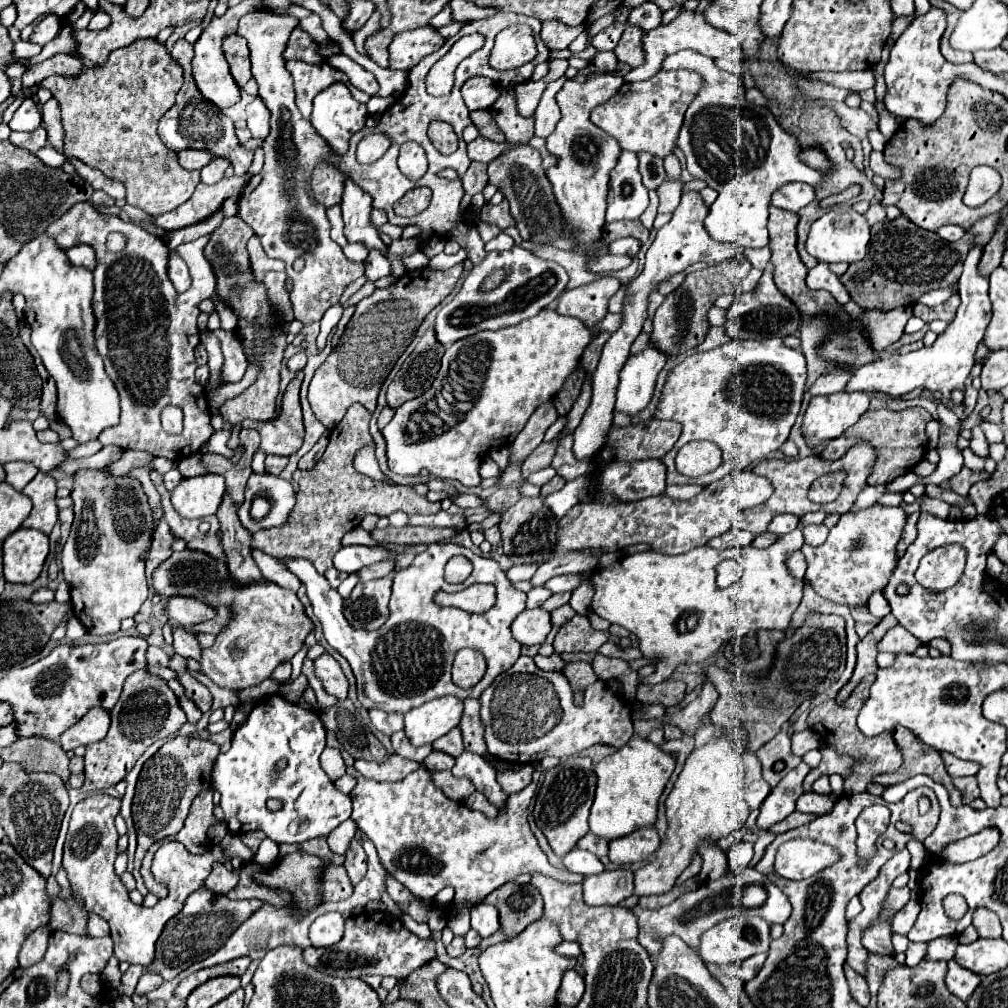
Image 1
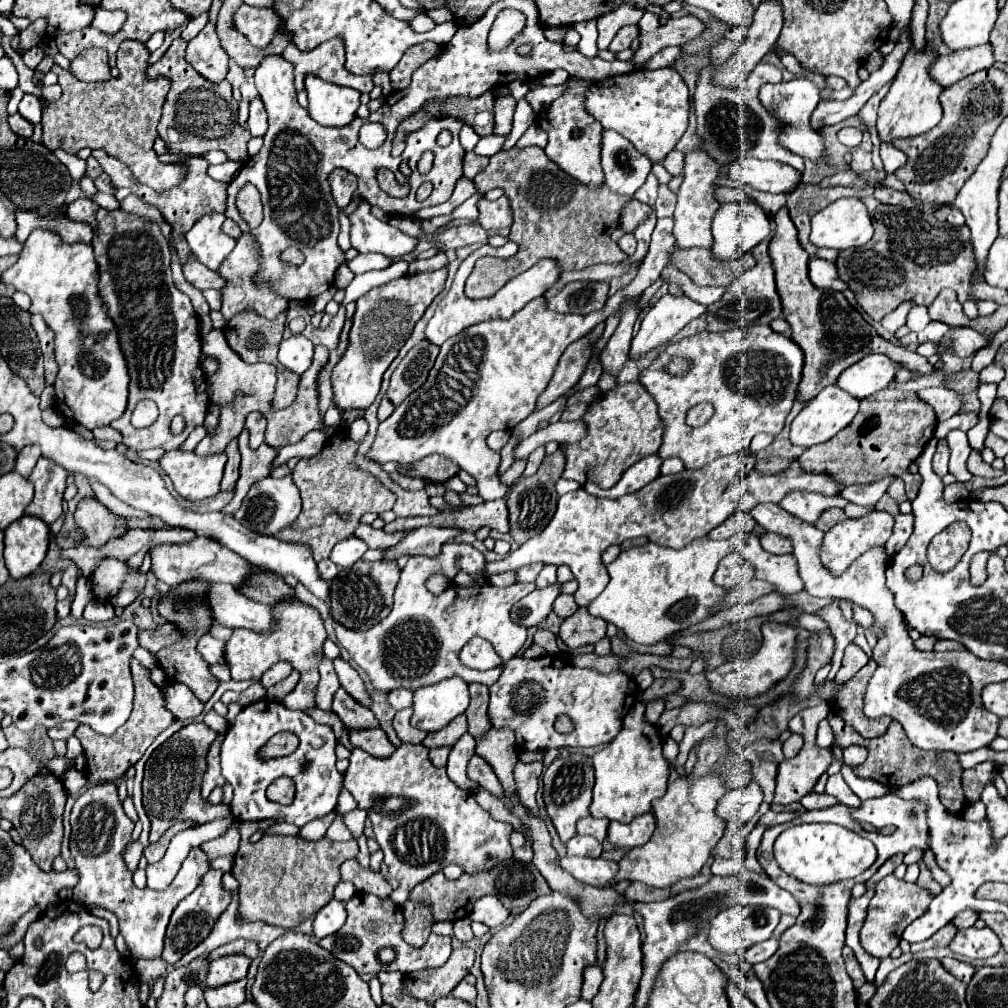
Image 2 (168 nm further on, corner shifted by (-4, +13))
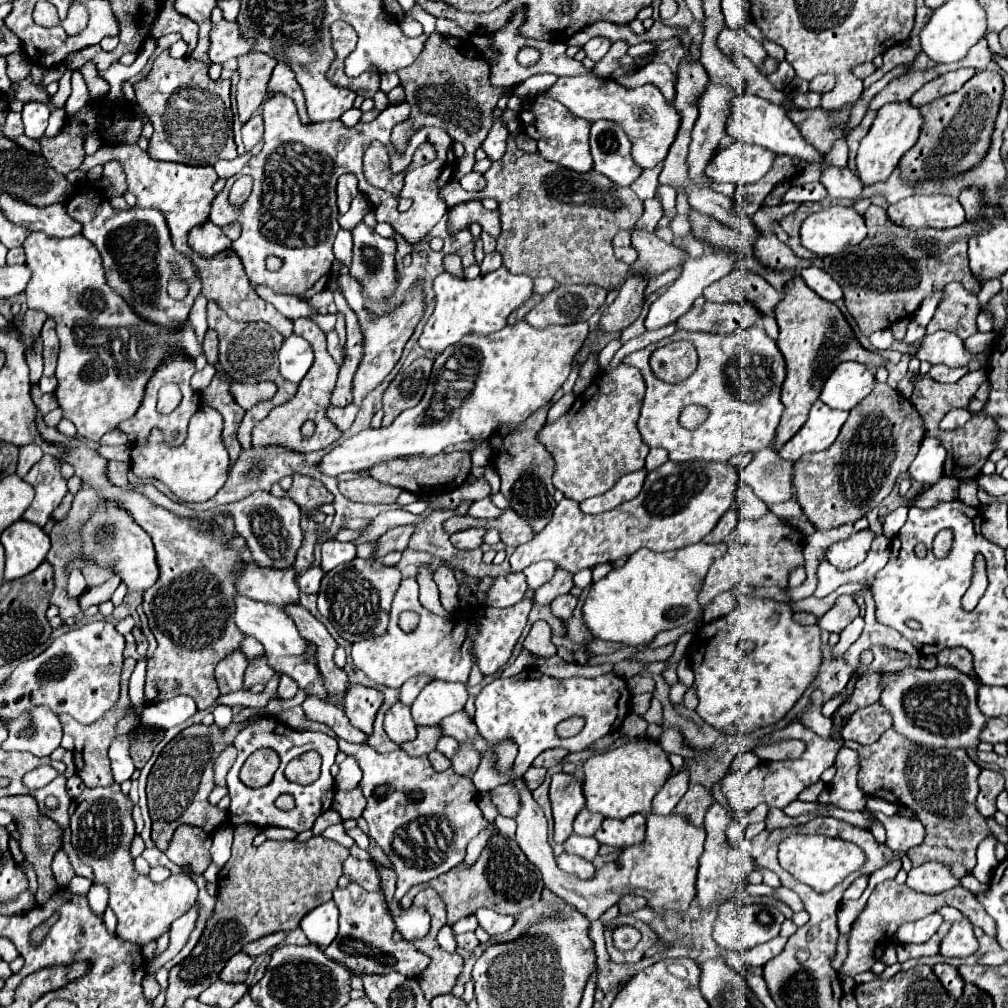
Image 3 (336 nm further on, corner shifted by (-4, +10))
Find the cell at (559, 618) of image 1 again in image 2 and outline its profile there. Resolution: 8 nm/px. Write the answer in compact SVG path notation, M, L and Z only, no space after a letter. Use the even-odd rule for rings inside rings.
M559 594L557 600L553 602L553 612L555 612L557 616L561 616L561 618L569 618L577 608L579 608L579 606L575 604L573 596L569 596L569 594Z

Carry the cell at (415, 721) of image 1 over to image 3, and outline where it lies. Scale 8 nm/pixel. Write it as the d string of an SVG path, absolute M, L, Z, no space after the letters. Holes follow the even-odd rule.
M431 681L417 695L411 705L413 721L417 725L439 725L443 717L451 713L463 711L467 703L467 687L463 683L447 683L447 681Z

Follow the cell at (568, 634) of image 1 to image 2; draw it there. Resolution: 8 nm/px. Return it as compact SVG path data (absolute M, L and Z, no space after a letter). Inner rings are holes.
M579 608L563 622L559 636L569 648L579 648L585 644L597 644L601 638L605 638L605 628L607 624L601 618L595 618L587 614L585 608Z

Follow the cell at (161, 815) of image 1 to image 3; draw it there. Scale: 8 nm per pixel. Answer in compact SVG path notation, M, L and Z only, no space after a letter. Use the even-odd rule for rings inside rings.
M245 709L239 715L233 717L233 723L227 729L219 729L217 725L191 725L183 729L173 741L165 745L161 755L157 757L149 779L147 779L147 803L149 813L153 819L153 831L151 839L157 849L165 851L169 845L169 839L173 831L179 825L197 825L203 831L211 833L217 825L221 825L227 819L227 813L213 807L207 797L213 791L213 761L219 757L219 753L225 749L225 745L231 745L235 735L253 719L263 717L265 709Z

